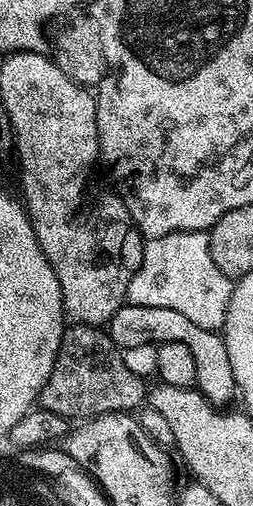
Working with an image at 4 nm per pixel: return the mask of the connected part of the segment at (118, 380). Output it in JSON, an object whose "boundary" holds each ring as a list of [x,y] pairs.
{"boundary":[[[70,325],[62,336],[62,344],[54,362],[52,373],[40,396],[41,410],[50,411],[67,421],[89,421],[99,415],[121,415],[134,413],[147,402],[148,383],[136,376],[125,364],[123,352],[109,334],[98,325]]]}

